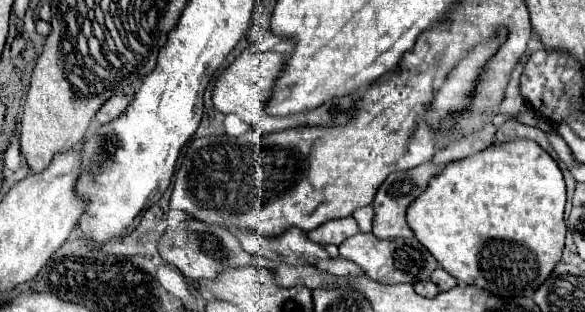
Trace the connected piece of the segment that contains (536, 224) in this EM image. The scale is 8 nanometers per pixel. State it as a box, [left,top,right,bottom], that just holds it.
[406,138,566,296]

